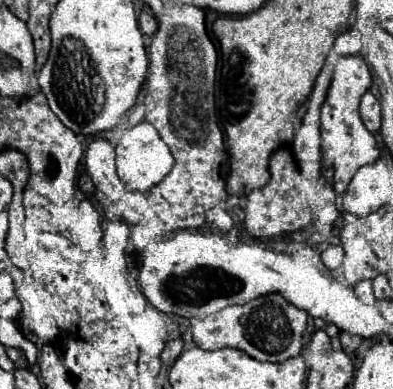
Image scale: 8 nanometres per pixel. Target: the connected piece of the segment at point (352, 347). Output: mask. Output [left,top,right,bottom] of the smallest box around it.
[340,331,360,355]

